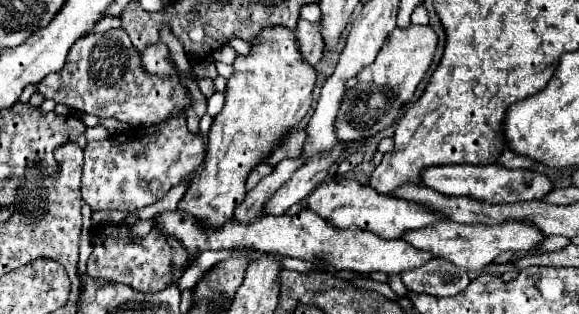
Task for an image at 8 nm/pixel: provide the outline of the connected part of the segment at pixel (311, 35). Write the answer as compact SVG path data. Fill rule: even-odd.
M299 20L297 24L297 42L303 54L303 60L315 66L323 58L325 40L321 38L321 22Z

